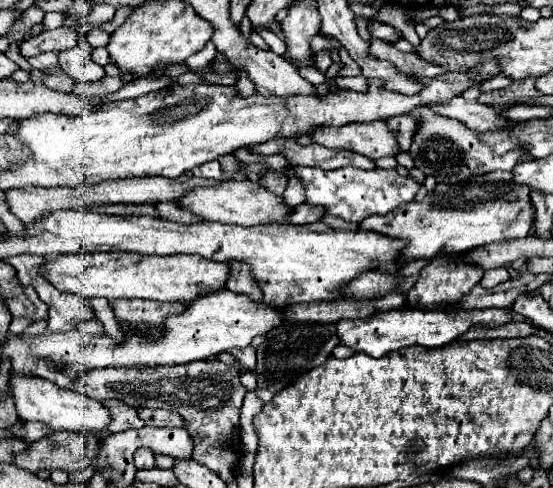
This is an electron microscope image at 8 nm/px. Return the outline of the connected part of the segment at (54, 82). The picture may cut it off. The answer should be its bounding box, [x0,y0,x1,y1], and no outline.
[44,73,74,93]

